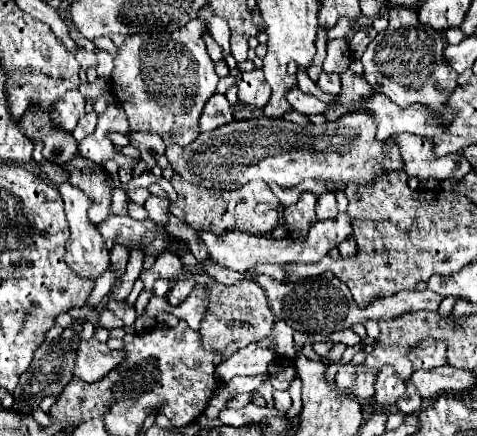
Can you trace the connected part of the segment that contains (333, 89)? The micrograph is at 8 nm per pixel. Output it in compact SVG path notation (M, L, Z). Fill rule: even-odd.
M322 71L320 79L318 79L318 87L322 91L326 91L326 93L338 95L340 93L340 73L326 73L326 71Z

